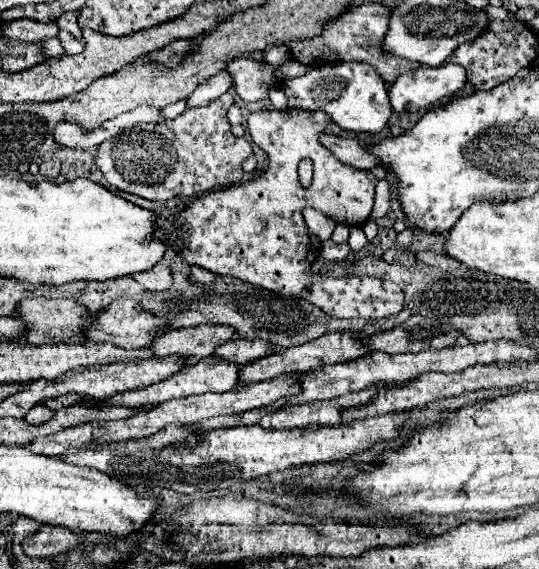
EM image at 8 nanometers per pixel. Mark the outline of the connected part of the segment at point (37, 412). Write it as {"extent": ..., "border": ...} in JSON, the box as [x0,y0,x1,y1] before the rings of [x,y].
{"extent":[26,404,54,424],"border":[[[38,404],[38,406],[34,406],[34,408],[26,414],[26,422],[28,422],[28,424],[42,424],[42,422],[48,422],[52,416],[54,416],[54,412],[52,412],[50,408]]]}

